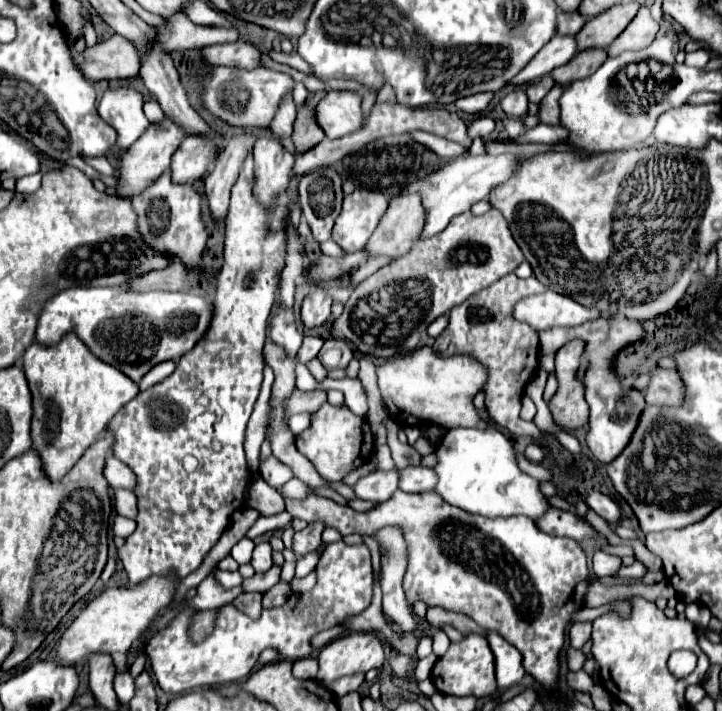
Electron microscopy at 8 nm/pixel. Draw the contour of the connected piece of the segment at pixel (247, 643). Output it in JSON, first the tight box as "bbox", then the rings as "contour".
{"bbox":[146,540,372,694],"contour":[[[342,540],[326,546],[316,566],[318,584],[306,594],[292,594],[280,608],[262,610],[262,618],[250,620],[238,612],[232,604],[220,608],[214,632],[202,642],[192,642],[188,628],[192,624],[194,610],[184,610],[174,622],[160,630],[148,644],[146,654],[150,658],[158,686],[168,694],[182,694],[200,686],[218,686],[238,682],[246,678],[264,648],[278,648],[288,660],[306,658],[312,654],[310,638],[326,628],[342,624],[350,614],[360,614],[372,600],[372,564],[366,544],[348,546]]]}

